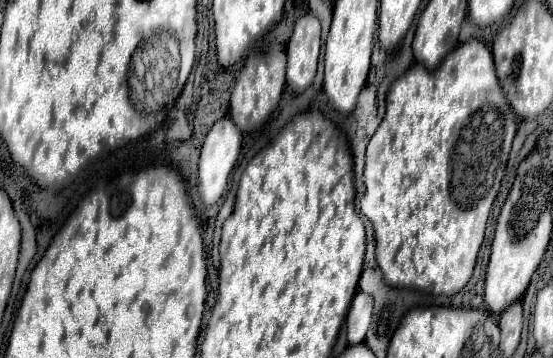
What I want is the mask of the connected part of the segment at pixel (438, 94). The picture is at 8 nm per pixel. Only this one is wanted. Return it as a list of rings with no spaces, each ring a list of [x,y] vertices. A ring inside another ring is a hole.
[[[471,39],[463,45],[459,45],[453,53],[449,53],[449,57],[445,57],[445,61],[435,69],[429,71],[425,69],[421,63],[415,63],[403,77],[399,77],[389,93],[387,93],[387,113],[381,121],[381,125],[377,127],[375,135],[371,137],[369,145],[367,145],[367,155],[365,155],[365,195],[361,197],[361,211],[371,219],[373,229],[375,229],[375,255],[377,255],[377,263],[383,271],[383,277],[389,285],[393,287],[419,287],[423,291],[429,291],[433,295],[455,295],[459,293],[467,281],[471,279],[473,267],[477,263],[477,253],[481,249],[483,237],[485,237],[485,225],[491,213],[491,205],[499,193],[501,187],[501,179],[505,175],[505,167],[507,167],[507,157],[511,151],[511,143],[513,137],[517,133],[517,117],[513,113],[513,109],[509,107],[501,83],[497,79],[495,73],[495,65],[493,65],[493,57],[489,57],[489,49],[485,47],[485,43]]]

